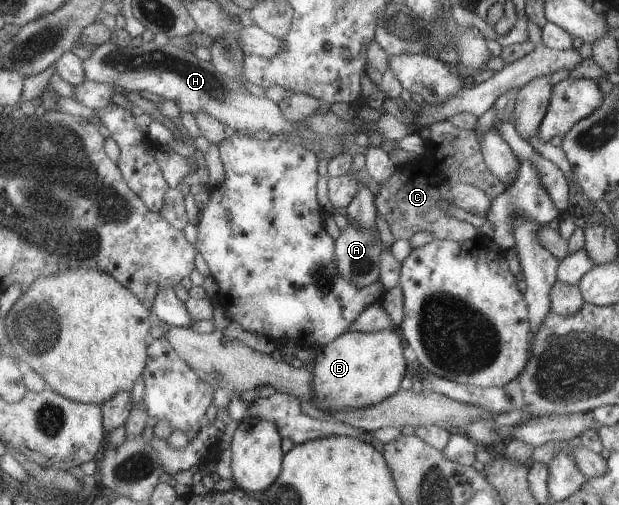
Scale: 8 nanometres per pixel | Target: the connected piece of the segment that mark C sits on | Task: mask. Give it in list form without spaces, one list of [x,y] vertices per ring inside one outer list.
[[[448,120],[431,123],[428,127],[429,137],[424,144],[424,155],[415,155],[406,162],[395,165],[391,174],[381,182],[381,218],[385,220],[394,238],[408,240],[415,232],[425,231],[433,234],[433,239],[440,241],[463,242],[477,236],[477,231],[465,221],[460,221],[455,217],[448,216],[445,210],[439,207],[442,199],[438,188],[446,184],[448,187],[457,183],[465,183],[481,189],[490,198],[501,194],[506,186],[492,173],[484,163],[476,134],[473,130],[461,130],[455,128]]]

